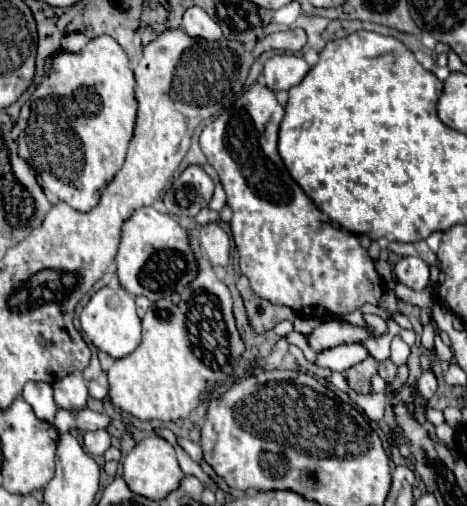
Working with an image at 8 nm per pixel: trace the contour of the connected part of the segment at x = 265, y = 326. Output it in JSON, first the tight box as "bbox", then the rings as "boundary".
{"bbox":[236,277,296,333],"boundary":[[[240,277],[238,283],[236,283],[242,299],[244,299],[244,307],[246,307],[246,315],[248,315],[248,321],[252,325],[252,329],[256,333],[266,333],[270,329],[276,327],[276,323],[284,321],[284,319],[290,319],[294,321],[296,319],[296,313],[290,309],[290,307],[284,307],[284,305],[274,305],[262,297],[258,297],[252,287],[248,285],[248,279],[246,277]]]}

